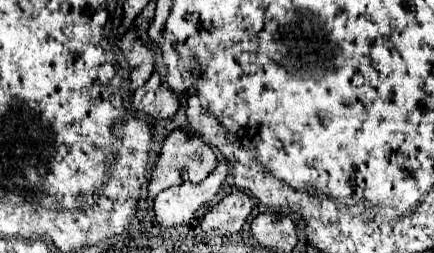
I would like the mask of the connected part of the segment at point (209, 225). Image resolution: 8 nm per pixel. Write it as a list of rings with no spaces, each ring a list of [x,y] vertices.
[[[232,191],[200,219],[200,227],[206,235],[230,237],[244,227],[252,207],[252,199],[244,191]]]

